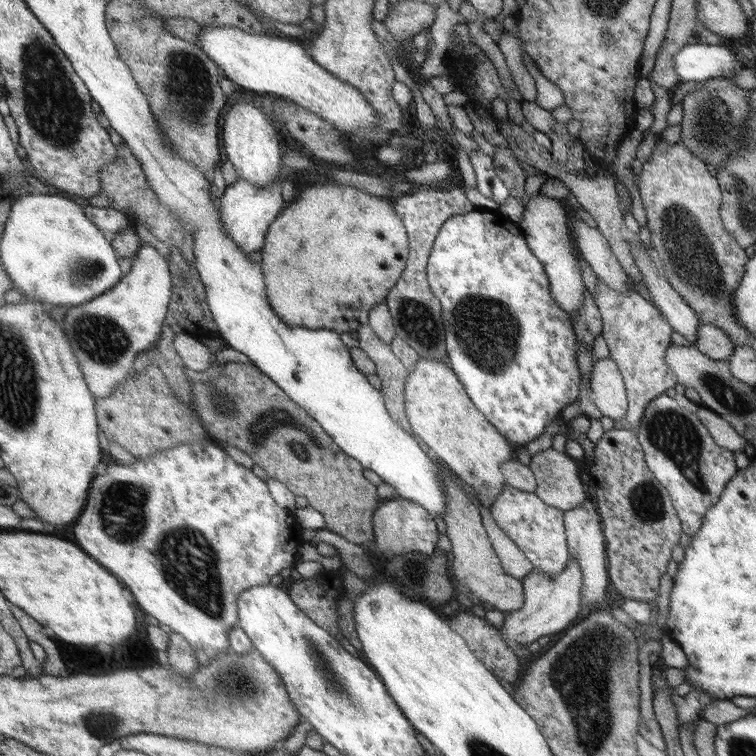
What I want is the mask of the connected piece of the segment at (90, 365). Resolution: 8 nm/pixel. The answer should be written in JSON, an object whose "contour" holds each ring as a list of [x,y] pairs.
{"contour":[[[152,245],[139,247],[132,269],[120,283],[91,302],[70,308],[64,318],[64,334],[78,358],[88,388],[97,399],[108,398],[132,372],[136,356],[152,348],[167,320],[174,278],[170,265]]]}

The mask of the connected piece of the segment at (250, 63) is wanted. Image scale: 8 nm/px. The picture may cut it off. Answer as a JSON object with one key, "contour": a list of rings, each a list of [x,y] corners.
{"contour":[[[202,25],[198,39],[199,46],[208,52],[208,56],[212,56],[212,60],[222,68],[224,76],[234,84],[246,90],[262,94],[270,92],[273,96],[288,99],[297,106],[318,114],[340,131],[366,133],[370,139],[376,139],[378,146],[388,146],[392,135],[389,133],[386,136],[378,136],[380,114],[372,108],[364,94],[352,84],[338,80],[332,72],[316,64],[296,40],[255,35],[226,25]]]}

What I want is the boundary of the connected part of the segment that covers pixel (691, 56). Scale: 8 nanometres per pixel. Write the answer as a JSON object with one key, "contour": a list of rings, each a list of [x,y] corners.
{"contour":[[[690,42],[680,48],[674,57],[674,66],[680,81],[689,85],[708,81],[712,77],[730,77],[743,66],[735,53],[724,45],[706,45]]]}

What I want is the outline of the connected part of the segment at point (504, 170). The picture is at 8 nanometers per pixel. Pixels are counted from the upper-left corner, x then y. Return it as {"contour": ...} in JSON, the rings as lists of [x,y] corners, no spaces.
{"contour":[[[495,146],[495,156],[492,157],[492,164],[498,177],[508,187],[509,196],[514,196],[523,208],[526,208],[526,204],[530,200],[524,191],[526,171],[520,167],[511,150],[502,148],[502,146]]]}

